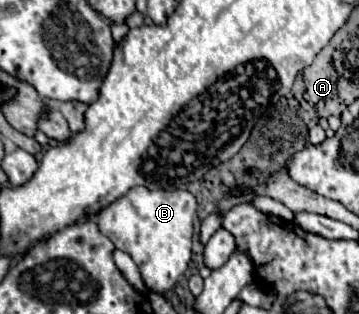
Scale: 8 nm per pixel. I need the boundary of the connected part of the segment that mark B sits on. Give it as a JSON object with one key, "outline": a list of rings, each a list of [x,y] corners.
{"outline":[[[135,186],[115,200],[115,204],[109,204],[99,212],[97,224],[115,248],[127,252],[135,260],[145,286],[159,296],[169,296],[191,260],[195,210],[195,196],[187,190],[167,192]]]}

